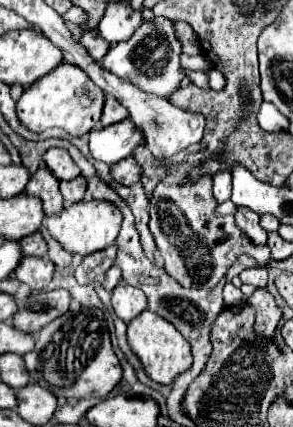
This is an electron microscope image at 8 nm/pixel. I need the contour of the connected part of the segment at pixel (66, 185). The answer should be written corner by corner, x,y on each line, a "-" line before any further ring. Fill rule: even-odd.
83,176
71,180
71,182
61,182
61,194
65,198
65,204
75,204
79,200
83,200
87,190
87,180

